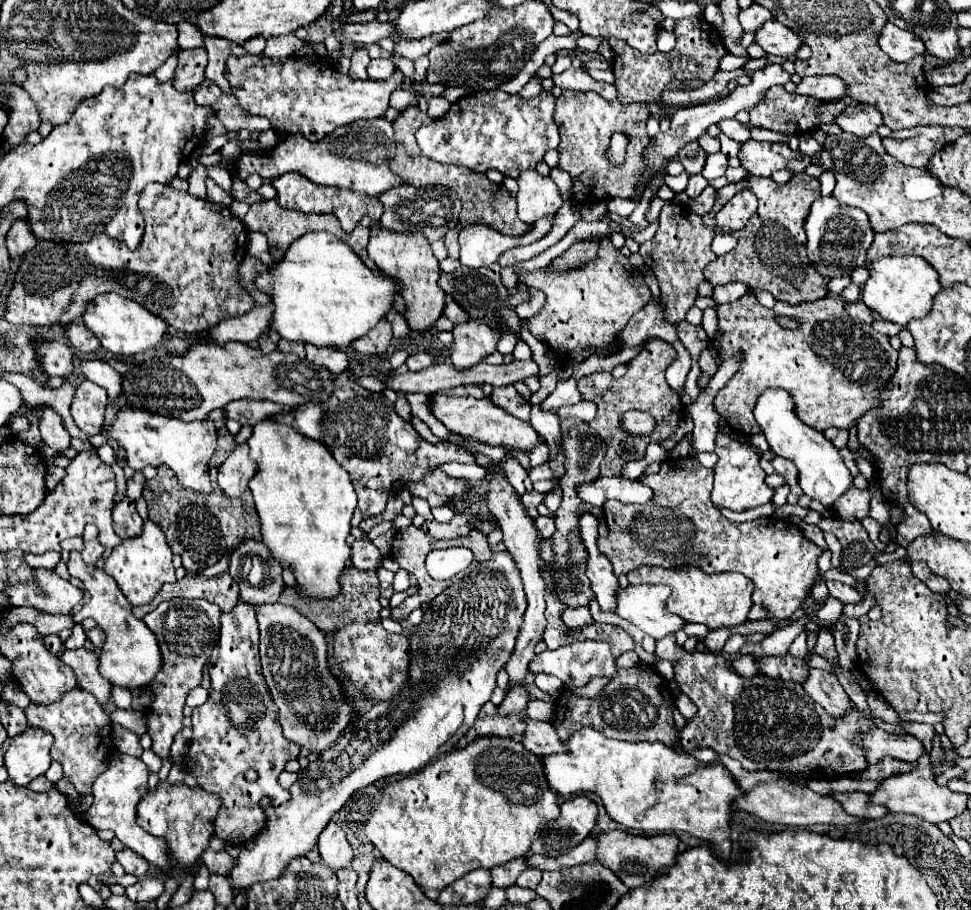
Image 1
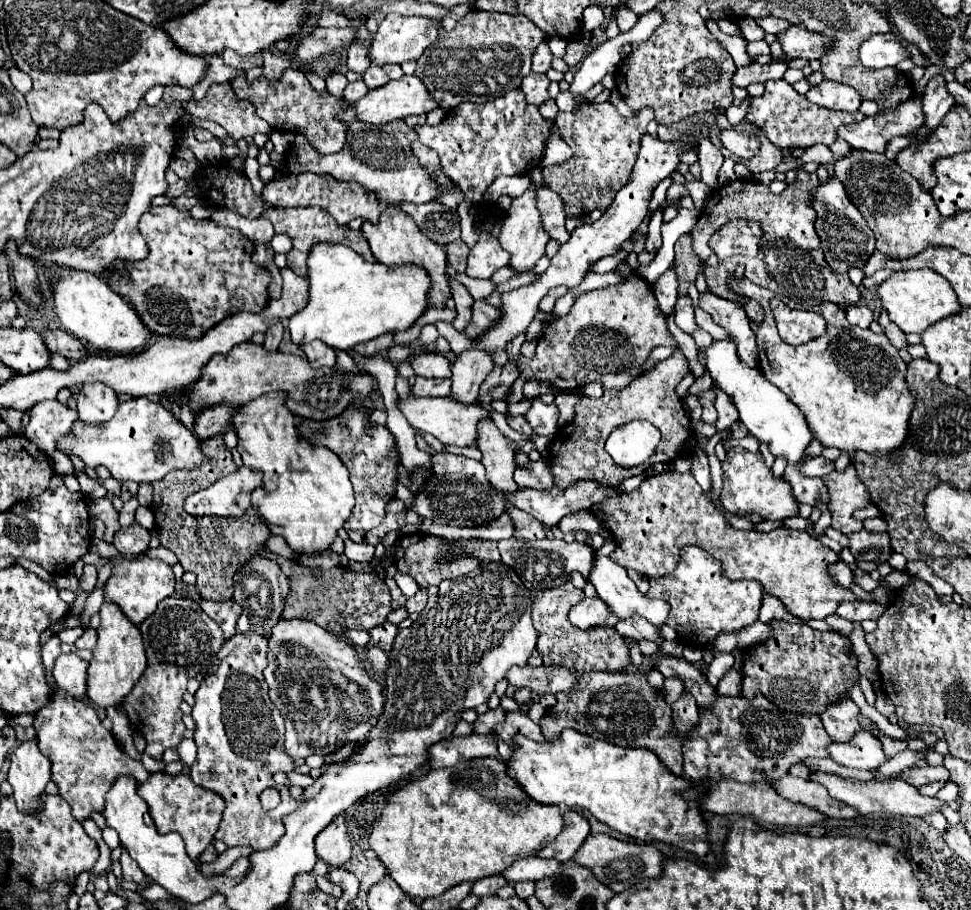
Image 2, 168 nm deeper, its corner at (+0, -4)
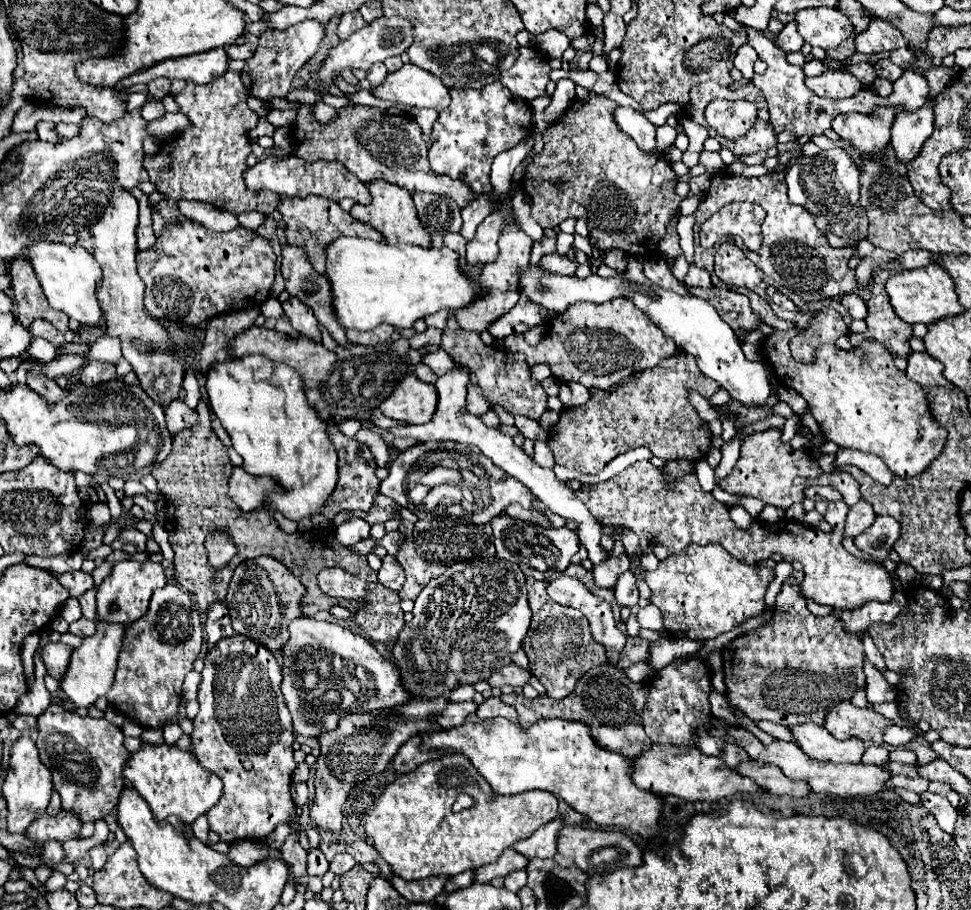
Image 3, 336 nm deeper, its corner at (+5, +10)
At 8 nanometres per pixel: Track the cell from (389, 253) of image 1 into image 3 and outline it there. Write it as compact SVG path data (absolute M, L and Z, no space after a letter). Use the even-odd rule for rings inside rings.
M375 181L369 185L369 191L371 191L371 197L373 201L369 205L355 205L349 213L371 225L373 229L377 229L383 239L391 245L395 243L411 243L411 245L419 245L419 247L431 247L431 235L425 231L425 227L421 225L417 213L415 213L415 205L411 201L411 195L407 193L407 189L399 187L399 185L393 185L393 183L387 183L387 181Z

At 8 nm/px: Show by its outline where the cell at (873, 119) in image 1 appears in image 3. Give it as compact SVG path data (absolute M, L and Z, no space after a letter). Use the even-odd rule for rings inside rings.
M879 105L871 115L865 113L843 113L835 117L833 129L855 145L859 153L873 155L881 153L885 145L891 141L891 125L895 117L901 113L897 107Z

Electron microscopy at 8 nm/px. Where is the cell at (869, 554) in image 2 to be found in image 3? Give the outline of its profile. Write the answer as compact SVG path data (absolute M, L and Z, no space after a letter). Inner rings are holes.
M877 517L869 529L855 537L855 545L877 561L887 559L887 551L899 539L899 523L893 517Z

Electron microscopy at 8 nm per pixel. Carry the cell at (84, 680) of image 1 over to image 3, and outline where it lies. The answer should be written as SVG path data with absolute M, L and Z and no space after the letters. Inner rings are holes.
M47 643L43 647L43 661L47 665L47 673L51 677L55 677L57 681L61 681L61 677L67 673L67 665L71 659L73 647L63 645L63 643Z

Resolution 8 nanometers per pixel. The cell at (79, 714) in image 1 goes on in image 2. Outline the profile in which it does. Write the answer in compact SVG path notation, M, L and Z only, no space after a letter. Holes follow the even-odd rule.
M56 689L50 701L36 713L34 729L42 755L52 763L52 781L58 785L60 797L70 803L72 815L78 821L90 819L94 811L102 813L104 795L120 775L134 777L136 781L144 781L150 775L140 761L134 761L120 749L114 735L102 727L96 711L86 701L74 699L62 689Z

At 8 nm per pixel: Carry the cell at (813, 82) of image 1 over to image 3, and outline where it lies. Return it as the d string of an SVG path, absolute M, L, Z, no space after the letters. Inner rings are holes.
M825 71L823 75L817 77L805 77L807 87L821 95L821 97L831 97L831 99L843 99L843 97L853 97L855 93L861 91L861 81L847 73L847 71Z

